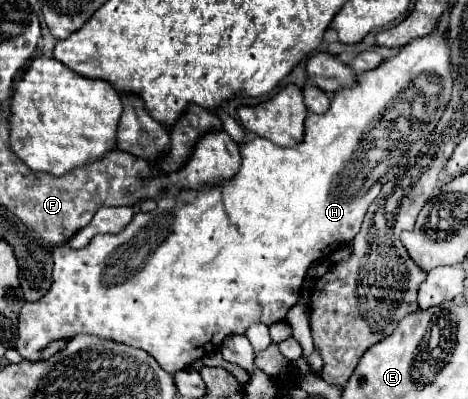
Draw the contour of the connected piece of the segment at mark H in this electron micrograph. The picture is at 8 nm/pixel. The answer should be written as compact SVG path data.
M438 27L434 29L434 33L414 39L408 43L408 47L404 47L398 55L386 59L380 67L360 73L358 75L358 83L352 89L342 89L334 93L334 99L330 101L330 109L322 115L310 113L306 117L306 133L304 133L304 141L286 149L286 147L278 147L266 139L256 137L254 141L248 141L240 147L240 155L242 155L242 167L238 171L238 175L234 179L230 179L228 183L222 183L220 187L204 187L200 191L178 191L176 197L174 195L162 195L158 199L158 207L152 213L138 213L134 215L134 219L130 221L130 225L118 233L118 235L96 235L90 245L82 247L82 249L74 249L70 245L62 245L52 249L52 259L54 259L54 283L48 289L48 293L38 299L38 301L30 303L25 302L20 309L20 317L18 317L18 331L20 337L16 341L16 351L26 359L26 361L40 361L40 353L58 339L72 339L80 333L88 333L88 335L96 335L100 339L108 339L114 343L122 343L122 345L130 345L136 349L146 351L150 357L156 359L156 363L168 371L168 373L176 373L182 369L188 369L196 359L202 359L206 353L218 349L224 341L224 337L228 335L242 335L246 333L248 325L252 323L264 323L264 325L272 325L276 321L282 321L286 317L286 313L298 303L300 299L300 289L306 277L308 267L322 259L328 257L332 251L336 251L336 247L344 247L348 243L352 243L352 239L356 237L356 233L362 227L364 221L364 213L370 207L370 203L378 197L382 185L386 181L390 181L412 157L414 153L426 143L426 139L430 137L430 133L434 131L438 119L444 113L446 103L450 101L450 93L452 93L452 73L450 73L450 49L448 49L448 41L446 41L446 33L442 33Z

